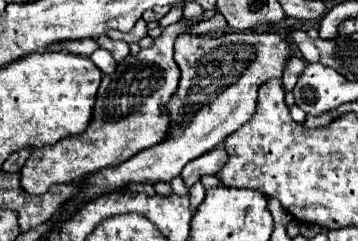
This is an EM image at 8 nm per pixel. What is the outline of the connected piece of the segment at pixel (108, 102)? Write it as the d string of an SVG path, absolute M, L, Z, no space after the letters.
M181 20L163 28L163 34L155 38L149 48L143 48L135 56L129 54L117 64L117 70L111 76L103 76L89 128L83 134L61 138L55 146L35 148L21 170L23 190L29 194L43 194L51 184L81 180L107 166L117 166L137 152L163 142L169 136L171 124L167 102L175 94L181 76L179 66L171 56L171 48L179 36L179 30L191 26L195 24Z

